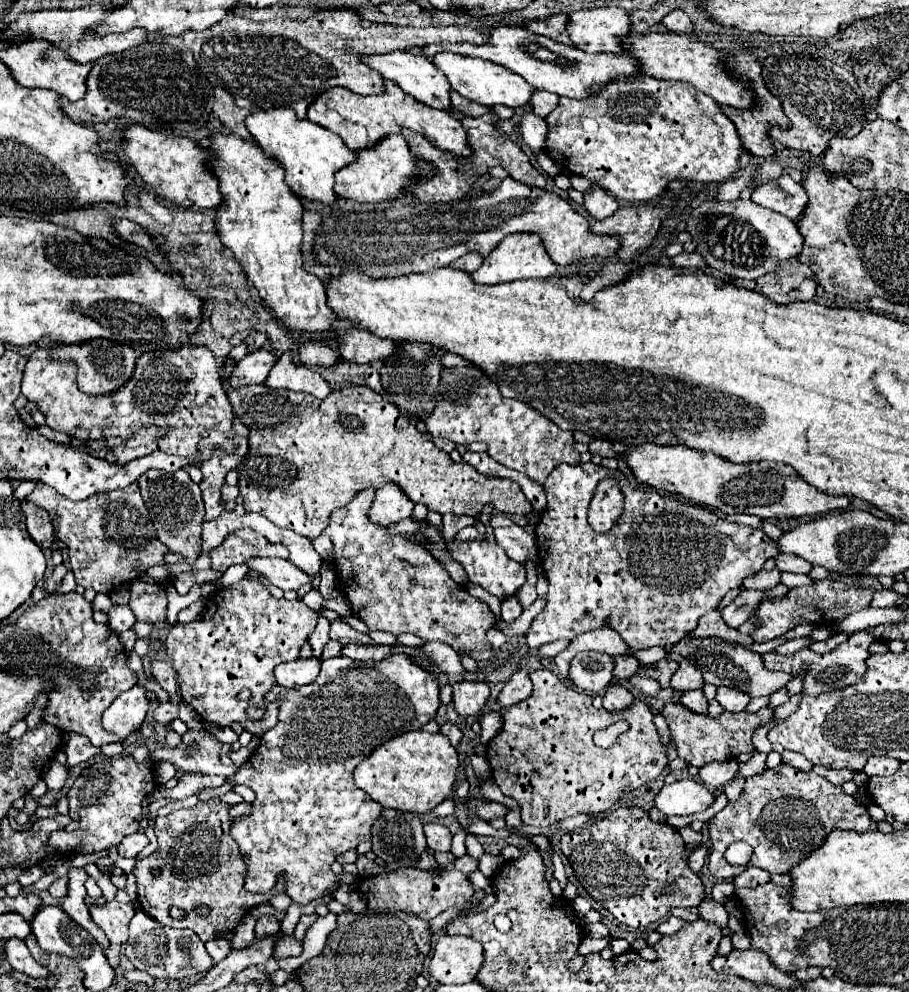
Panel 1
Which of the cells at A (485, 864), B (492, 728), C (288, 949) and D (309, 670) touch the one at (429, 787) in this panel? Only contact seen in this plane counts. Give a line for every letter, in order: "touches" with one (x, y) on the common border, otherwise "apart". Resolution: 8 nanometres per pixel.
A: apart
B: apart
C: apart
D: apart

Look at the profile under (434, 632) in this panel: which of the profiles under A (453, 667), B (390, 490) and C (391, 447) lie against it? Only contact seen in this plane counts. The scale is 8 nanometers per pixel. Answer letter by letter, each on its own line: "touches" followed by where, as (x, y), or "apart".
A: touches (443, 642)
B: touches (370, 511)
C: touches (346, 503)

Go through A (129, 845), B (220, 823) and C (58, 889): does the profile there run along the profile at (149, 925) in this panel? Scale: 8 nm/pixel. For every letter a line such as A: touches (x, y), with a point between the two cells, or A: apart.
A: apart
B: touches (171, 926)
C: apart

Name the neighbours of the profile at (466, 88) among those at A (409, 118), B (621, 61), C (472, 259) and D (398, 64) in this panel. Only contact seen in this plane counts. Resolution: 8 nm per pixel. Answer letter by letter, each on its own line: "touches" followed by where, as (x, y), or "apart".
A: apart
B: touches (488, 60)
C: apart
D: touches (442, 72)

